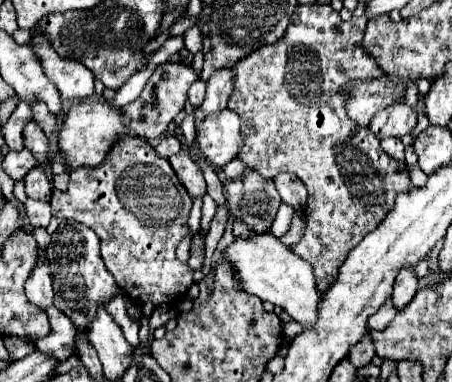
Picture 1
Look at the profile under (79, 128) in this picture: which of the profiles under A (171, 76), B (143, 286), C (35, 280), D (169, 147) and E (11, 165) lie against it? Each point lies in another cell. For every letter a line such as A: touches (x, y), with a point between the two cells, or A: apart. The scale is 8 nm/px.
A: touches (123, 122)
B: touches (103, 158)
C: apart
D: apart
E: apart

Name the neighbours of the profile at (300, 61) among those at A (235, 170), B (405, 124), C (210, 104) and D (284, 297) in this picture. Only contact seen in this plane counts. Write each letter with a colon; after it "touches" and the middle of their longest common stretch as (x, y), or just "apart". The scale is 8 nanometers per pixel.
A: touches (242, 162)
B: touches (373, 133)
C: touches (233, 86)
D: touches (310, 266)

